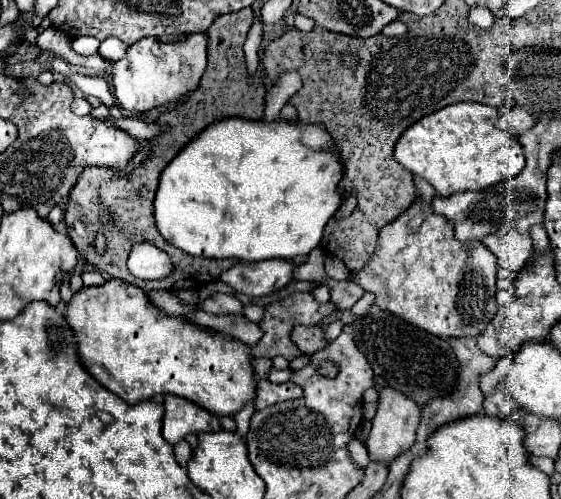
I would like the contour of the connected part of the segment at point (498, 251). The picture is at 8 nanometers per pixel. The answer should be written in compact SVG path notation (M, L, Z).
M507 234L505 238L491 238L493 240L493 248L491 252L497 258L497 270L501 272L501 280L507 278L515 278L521 268L521 254L523 254L523 262L527 264L531 254L533 254L533 242L529 234Z

